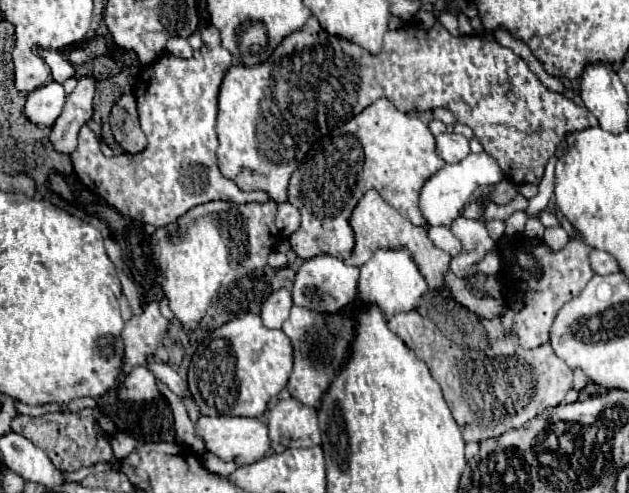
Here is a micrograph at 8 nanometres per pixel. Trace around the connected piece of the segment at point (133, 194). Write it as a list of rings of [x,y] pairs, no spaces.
[[[216,26],[202,28],[202,40],[204,46],[194,52],[190,60],[174,58],[172,54],[162,54],[156,64],[140,68],[134,92],[138,98],[138,114],[140,114],[140,126],[148,138],[148,148],[138,154],[126,154],[126,156],[106,157],[102,154],[100,138],[84,125],[78,137],[78,148],[74,154],[70,154],[74,172],[84,182],[86,188],[94,190],[98,196],[102,196],[110,206],[114,206],[120,214],[130,216],[132,220],[140,224],[152,224],[156,228],[168,226],[172,220],[178,220],[184,212],[190,208],[210,202],[210,200],[230,200],[236,204],[244,202],[266,202],[270,200],[264,192],[242,192],[234,180],[228,180],[220,174],[216,164],[216,104],[218,104],[218,88],[220,82],[232,64],[232,54],[220,44],[220,30]]]

